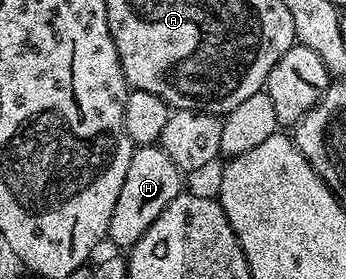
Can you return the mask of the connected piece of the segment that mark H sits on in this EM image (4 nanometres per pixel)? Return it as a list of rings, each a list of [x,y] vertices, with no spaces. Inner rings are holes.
[[[139,146],[132,151],[125,182],[121,182],[121,194],[117,194],[117,206],[113,206],[113,218],[109,218],[107,240],[115,243],[119,250],[129,250],[157,222],[161,210],[181,194],[181,173],[177,165],[158,146]]]

